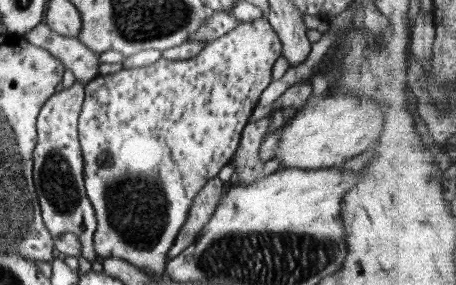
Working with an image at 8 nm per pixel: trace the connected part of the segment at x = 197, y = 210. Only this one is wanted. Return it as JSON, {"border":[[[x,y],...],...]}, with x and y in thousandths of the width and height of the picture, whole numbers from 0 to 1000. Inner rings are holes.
{"border":[[[471,618],[471,625],[458,628],[450,653],[436,667],[419,730],[414,730],[401,796],[393,807],[371,888],[366,888],[366,916],[390,898],[393,888],[428,849],[428,835],[467,758],[476,716],[485,709],[485,688],[493,681],[498,663],[500,646]]]}

